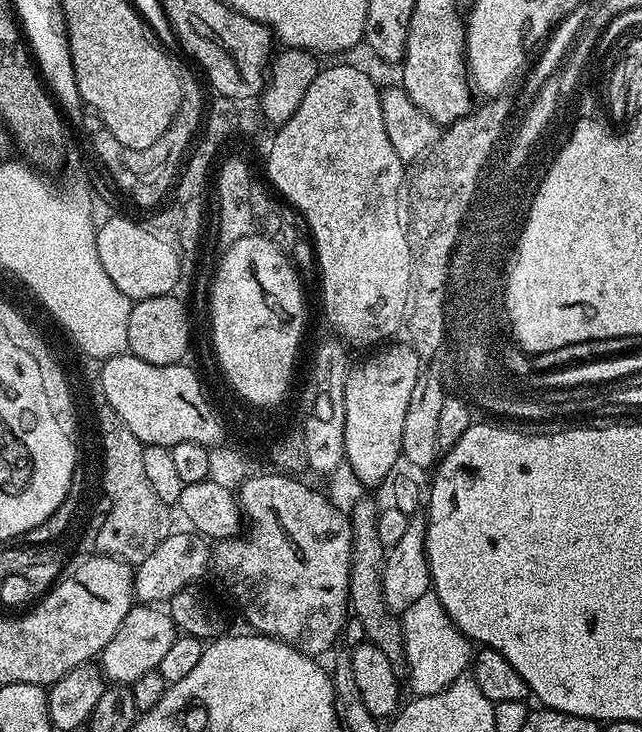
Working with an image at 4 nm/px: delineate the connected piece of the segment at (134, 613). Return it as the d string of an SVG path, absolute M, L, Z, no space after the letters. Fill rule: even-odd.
M137 603L126 614L126 618L122 618L118 634L110 638L110 642L100 653L99 667L113 685L130 686L135 680L142 678L142 674L159 669L166 650L174 646L177 635L176 624L163 607Z

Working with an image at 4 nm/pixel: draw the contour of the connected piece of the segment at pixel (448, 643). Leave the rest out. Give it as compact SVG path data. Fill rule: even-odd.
M428 591L422 594L422 598L418 598L402 613L400 625L404 631L404 658L403 663L408 664L408 680L406 676L406 684L412 687L411 695L413 697L429 696L430 694L438 694L442 690L446 690L454 681L469 671L472 657L474 655L473 645L467 636L462 635L456 629L456 624L446 610L442 606L442 602L436 597L435 592Z

